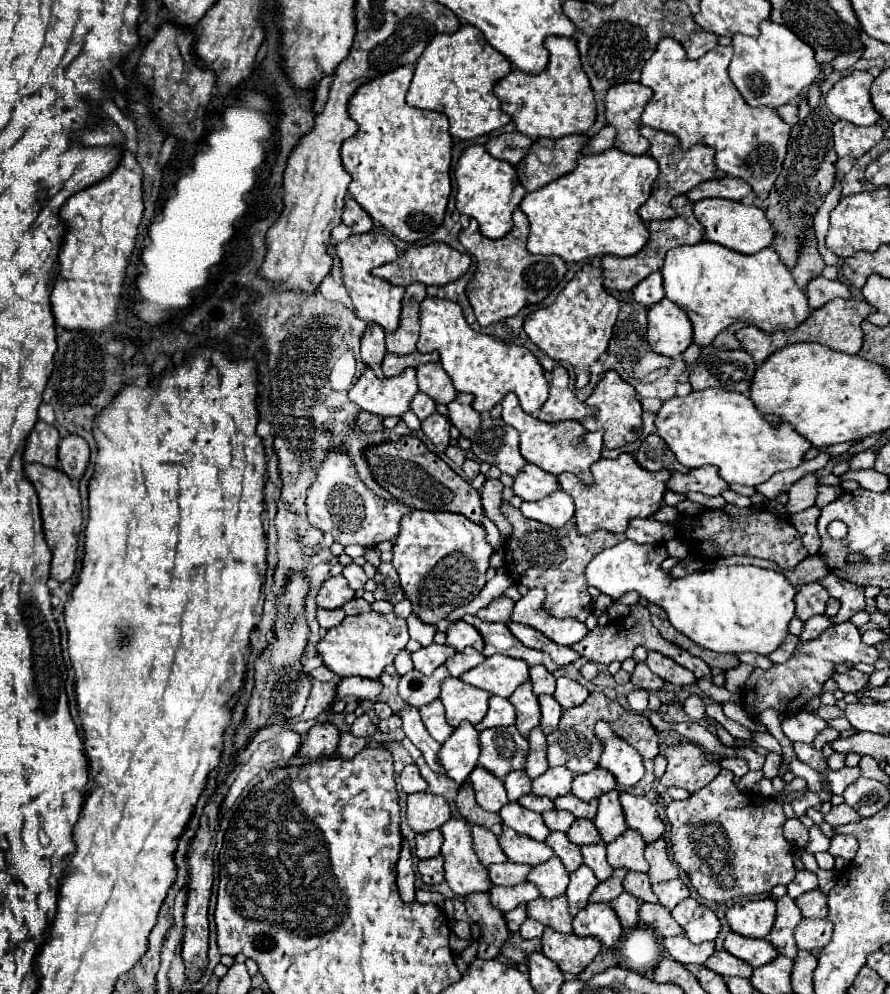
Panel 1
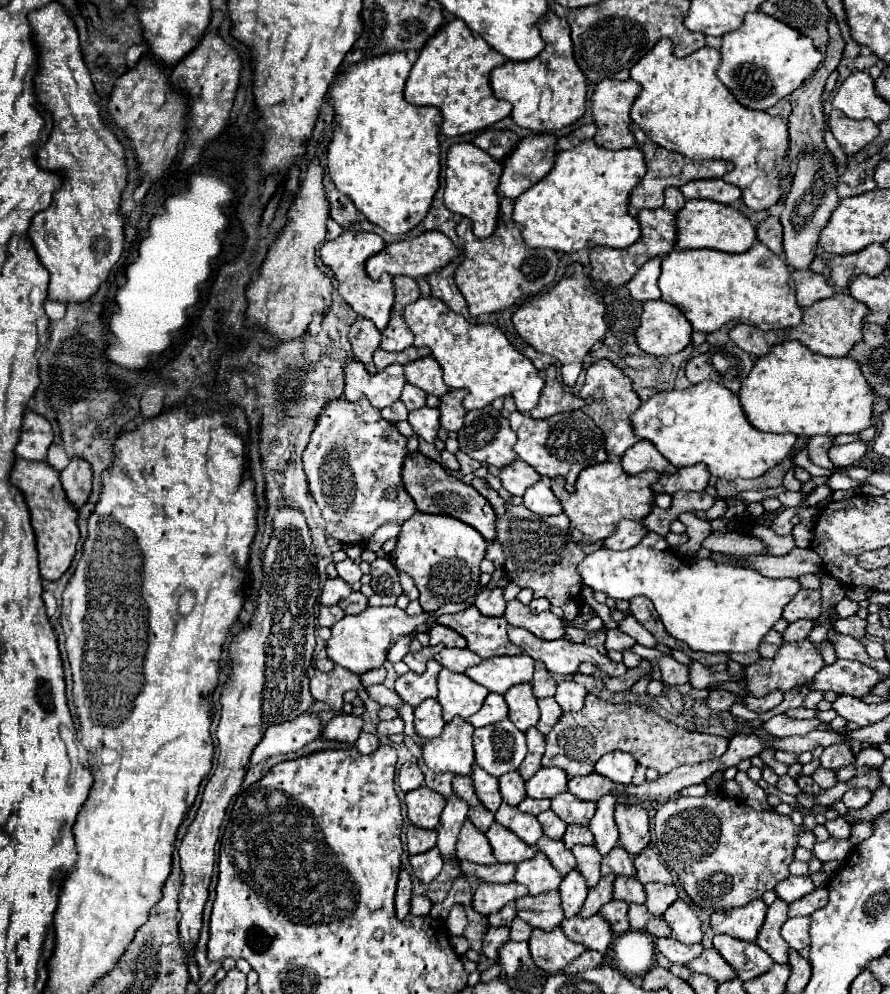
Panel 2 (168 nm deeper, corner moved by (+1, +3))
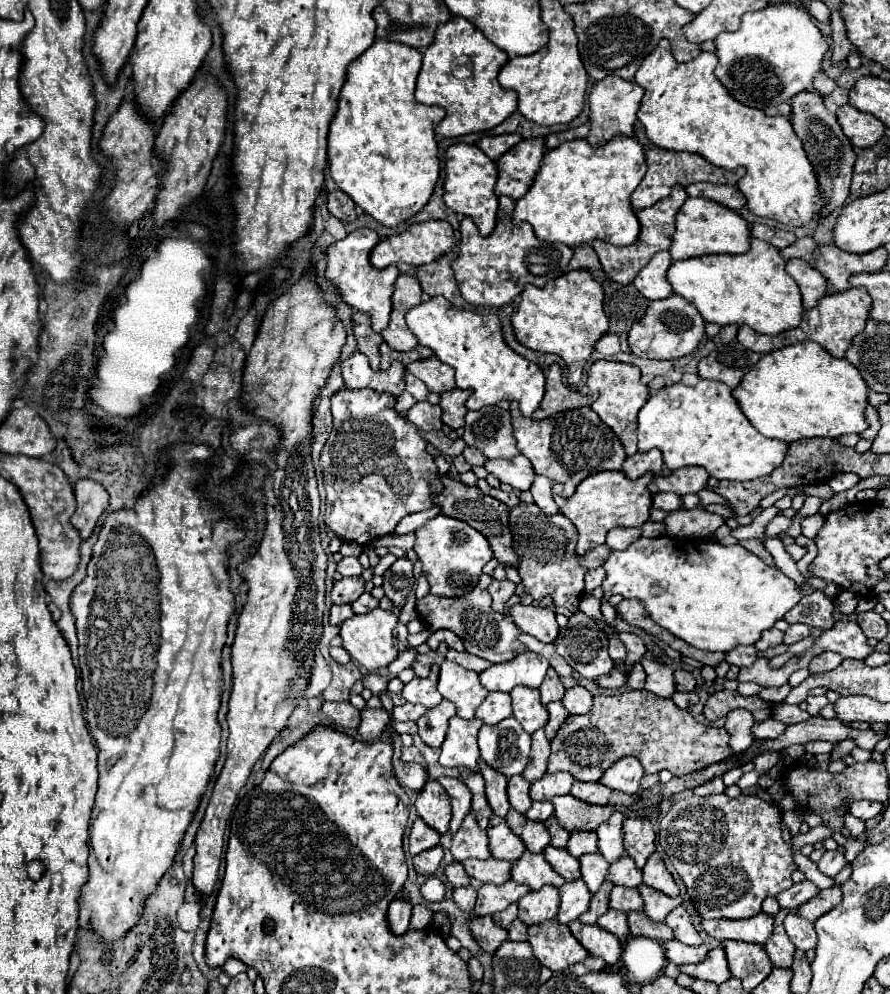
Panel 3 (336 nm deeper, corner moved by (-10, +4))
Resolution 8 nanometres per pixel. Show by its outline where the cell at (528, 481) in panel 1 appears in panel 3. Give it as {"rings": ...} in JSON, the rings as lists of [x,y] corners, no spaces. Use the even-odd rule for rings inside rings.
{"rings":[[[516,455],[514,459],[492,459],[484,463],[484,469],[518,491],[526,491],[534,481],[534,469],[524,455]]]}

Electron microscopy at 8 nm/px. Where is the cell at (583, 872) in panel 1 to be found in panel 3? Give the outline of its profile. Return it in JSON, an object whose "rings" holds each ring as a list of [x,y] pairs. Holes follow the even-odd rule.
{"rings":[[[582,879],[564,883],[562,887],[558,887],[558,891],[560,891],[560,907],[556,919],[560,923],[568,925],[570,921],[578,919],[584,911],[588,911],[588,903],[592,895],[588,887],[582,883]]]}

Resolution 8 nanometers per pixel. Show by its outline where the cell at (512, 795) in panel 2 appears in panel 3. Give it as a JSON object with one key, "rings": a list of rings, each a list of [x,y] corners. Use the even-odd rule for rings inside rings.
{"rings":[[[514,775],[508,779],[508,799],[512,809],[520,813],[528,811],[528,807],[532,805],[532,799],[528,797],[528,789],[530,789],[530,783],[522,779],[522,775]]]}

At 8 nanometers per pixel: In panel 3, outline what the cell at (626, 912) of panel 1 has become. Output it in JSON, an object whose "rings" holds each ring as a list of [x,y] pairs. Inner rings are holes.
{"rings":[[[606,911],[598,921],[596,921],[598,927],[606,929],[608,933],[616,935],[618,939],[624,939],[628,935],[628,921],[626,921],[626,913],[620,913],[620,911]]]}

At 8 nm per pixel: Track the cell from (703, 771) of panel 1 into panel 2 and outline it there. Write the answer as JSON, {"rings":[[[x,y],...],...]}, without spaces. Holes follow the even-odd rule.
{"rings":[[[587,694],[585,698],[585,706],[579,712],[563,712],[563,716],[559,718],[559,722],[553,726],[553,730],[545,736],[547,740],[547,748],[543,754],[543,766],[557,766],[561,770],[565,770],[569,776],[585,776],[593,772],[595,762],[611,752],[611,750],[623,750],[623,752],[631,752],[635,756],[635,760],[647,768],[653,768],[659,772],[659,776],[667,776],[673,768],[683,766],[683,764],[699,764],[705,760],[717,760],[725,754],[729,740],[725,740],[723,736],[711,736],[711,734],[701,734],[701,732],[691,732],[685,728],[679,728],[673,722],[663,720],[661,716],[637,706],[637,704],[609,704],[605,700],[601,700],[595,694]]]}

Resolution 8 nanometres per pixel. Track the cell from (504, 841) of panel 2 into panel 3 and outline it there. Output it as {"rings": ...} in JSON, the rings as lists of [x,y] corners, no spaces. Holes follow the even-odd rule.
{"rings":[[[492,815],[486,833],[488,833],[488,841],[490,841],[490,853],[496,859],[504,859],[504,861],[514,863],[526,851],[522,839],[512,835],[504,817]]]}

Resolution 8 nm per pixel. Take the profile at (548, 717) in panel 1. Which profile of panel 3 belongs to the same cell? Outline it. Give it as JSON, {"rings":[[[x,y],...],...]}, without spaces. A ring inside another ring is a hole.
{"rings":[[[560,701],[548,703],[548,705],[546,705],[546,709],[548,709],[548,715],[550,715],[550,719],[548,719],[546,727],[544,727],[544,733],[546,733],[546,737],[548,737],[548,739],[552,739],[552,737],[556,735],[556,731],[560,729],[560,725],[566,721],[566,717],[568,717],[568,711],[564,709],[564,705],[562,705]]]}

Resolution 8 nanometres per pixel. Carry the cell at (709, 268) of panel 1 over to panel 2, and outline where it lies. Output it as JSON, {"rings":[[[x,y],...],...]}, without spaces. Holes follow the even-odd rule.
{"rings":[[[755,242],[743,254],[727,254],[711,248],[673,250],[661,262],[659,290],[661,298],[679,306],[693,330],[703,334],[711,334],[731,320],[745,320],[759,330],[779,330],[797,326],[803,318],[789,266],[761,242]]]}

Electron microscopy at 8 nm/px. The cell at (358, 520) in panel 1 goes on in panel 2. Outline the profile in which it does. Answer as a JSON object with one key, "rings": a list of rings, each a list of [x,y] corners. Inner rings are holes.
{"rings":[[[331,400],[325,404],[311,434],[311,442],[303,452],[303,468],[309,480],[309,492],[327,522],[327,536],[337,538],[343,544],[365,544],[379,526],[389,522],[403,524],[415,514],[415,502],[401,482],[401,464],[405,456],[405,436],[395,428],[395,424],[385,420],[381,412],[369,404],[369,400]]]}

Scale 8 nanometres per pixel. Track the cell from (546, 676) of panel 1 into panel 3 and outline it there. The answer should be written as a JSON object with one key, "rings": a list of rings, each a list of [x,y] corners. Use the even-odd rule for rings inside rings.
{"rings":[[[550,667],[548,673],[546,673],[546,679],[542,681],[542,685],[540,685],[538,691],[540,691],[542,703],[546,705],[546,703],[552,703],[552,701],[560,701],[564,697],[566,689],[564,689],[560,677],[556,675],[556,671],[552,671],[552,667]]]}

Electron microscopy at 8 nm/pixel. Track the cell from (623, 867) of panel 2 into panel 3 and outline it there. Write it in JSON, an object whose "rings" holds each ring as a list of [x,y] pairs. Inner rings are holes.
{"rings":[[[622,855],[616,863],[612,863],[608,867],[608,881],[612,881],[614,885],[622,885],[622,887],[638,887],[642,883],[642,871],[636,869],[636,865],[632,863],[632,857]]]}

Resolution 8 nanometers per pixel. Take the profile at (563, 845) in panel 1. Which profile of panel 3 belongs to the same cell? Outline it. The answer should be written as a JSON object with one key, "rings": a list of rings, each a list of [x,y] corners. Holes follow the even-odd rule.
{"rings":[[[548,845],[544,849],[544,857],[546,861],[554,867],[554,871],[564,877],[566,881],[576,881],[580,879],[580,863],[578,859],[574,859],[566,849],[556,849],[552,845]]]}

